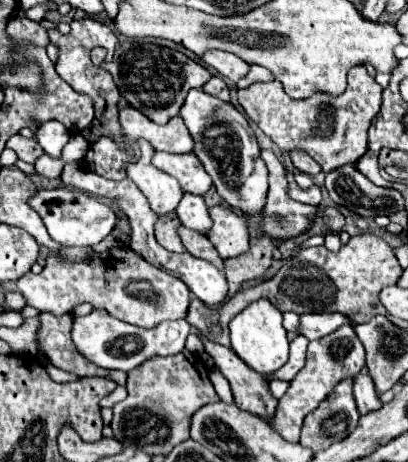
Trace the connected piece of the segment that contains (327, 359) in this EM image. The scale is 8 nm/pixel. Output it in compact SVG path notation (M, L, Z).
M342 326L342 330L336 330L330 336L310 342L308 344L308 352L306 352L306 364L290 380L290 386L288 386L286 394L278 400L276 412L270 418L270 426L282 438L288 438L290 442L298 440L304 418L310 412L314 412L318 408L318 404L324 402L342 380L352 378L358 370L362 370L362 366L364 366L364 346L358 340L354 328L350 328L350 326Z

